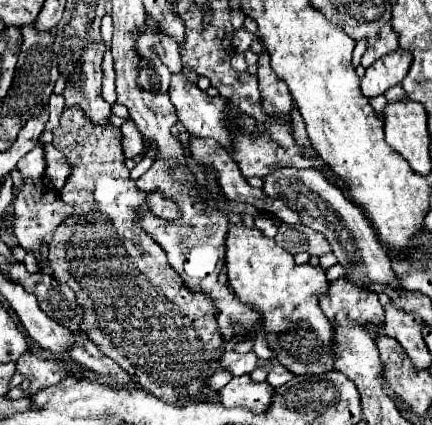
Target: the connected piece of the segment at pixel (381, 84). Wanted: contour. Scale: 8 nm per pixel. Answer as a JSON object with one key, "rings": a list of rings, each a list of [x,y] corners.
{"rings":[[[402,48],[382,56],[380,60],[376,60],[366,68],[366,74],[362,78],[362,94],[366,98],[374,98],[384,94],[388,88],[400,84],[408,74],[410,64],[412,56]]]}

